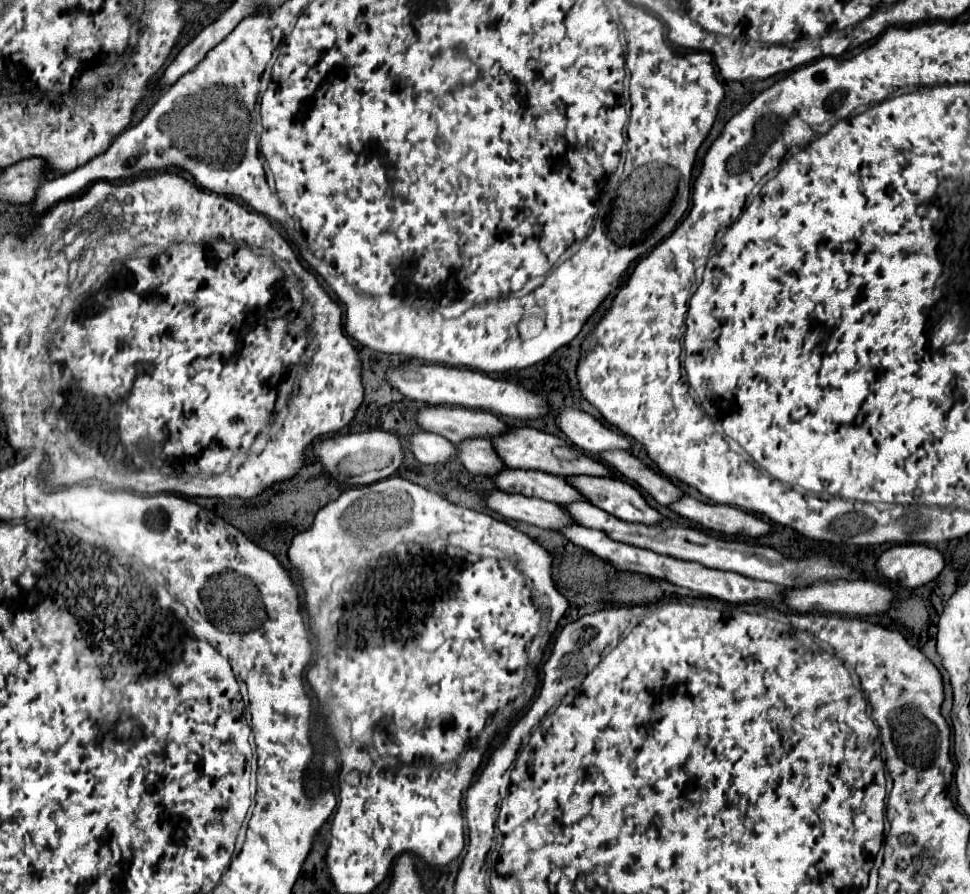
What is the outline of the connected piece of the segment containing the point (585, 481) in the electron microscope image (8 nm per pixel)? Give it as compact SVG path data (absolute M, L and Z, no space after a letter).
M575 476L567 478L567 482L573 484L593 506L599 506L623 522L655 526L663 520L663 516L647 504L643 494L623 480Z

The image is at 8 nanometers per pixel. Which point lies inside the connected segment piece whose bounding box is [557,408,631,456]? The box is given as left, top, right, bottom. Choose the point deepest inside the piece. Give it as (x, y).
(582, 429)

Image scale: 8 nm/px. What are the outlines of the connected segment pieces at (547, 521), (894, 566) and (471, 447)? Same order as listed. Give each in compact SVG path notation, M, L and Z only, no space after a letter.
M493 490L485 494L485 502L491 510L499 512L505 518L521 520L521 522L547 528L547 530L563 530L575 524L575 520L567 512L563 512L561 506L539 500L539 498L533 500L527 496Z
M923 544L891 546L877 560L877 570L883 578L899 582L903 588L919 588L935 580L943 570L943 554Z
M467 440L463 444L457 444L459 456L457 460L463 462L463 466L471 474L483 474L483 476L495 476L499 474L505 464L499 460L499 454L495 452L491 440Z

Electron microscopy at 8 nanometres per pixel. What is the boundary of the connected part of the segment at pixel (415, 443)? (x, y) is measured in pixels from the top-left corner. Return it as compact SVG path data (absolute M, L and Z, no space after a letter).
M431 432L413 434L409 448L415 454L415 458L423 464L443 464L451 462L457 456L455 446L447 438Z

